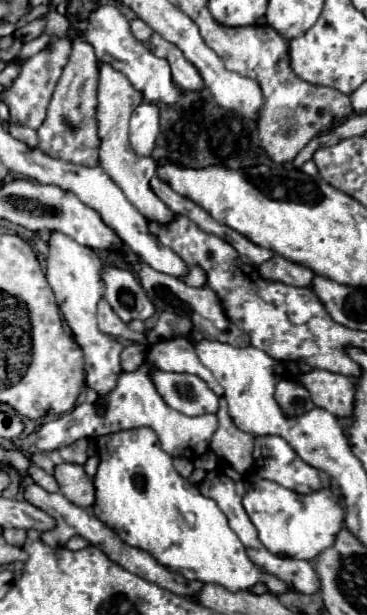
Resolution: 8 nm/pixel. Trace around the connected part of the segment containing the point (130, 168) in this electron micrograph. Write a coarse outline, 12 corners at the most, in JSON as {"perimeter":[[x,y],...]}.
{"perimeter":[[101,64],[97,124],[101,168],[127,200],[161,226],[175,220],[155,192],[153,158],[129,144],[143,94]]}

